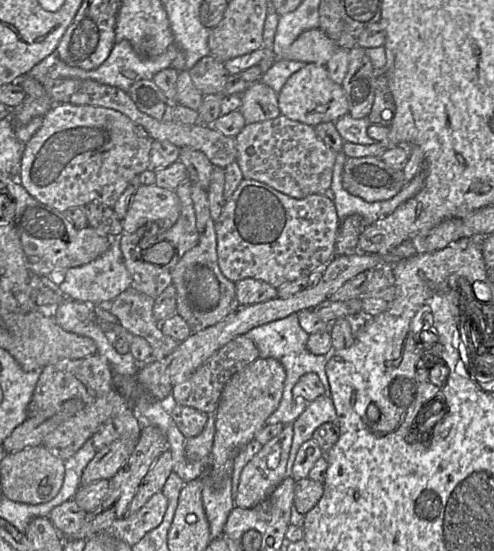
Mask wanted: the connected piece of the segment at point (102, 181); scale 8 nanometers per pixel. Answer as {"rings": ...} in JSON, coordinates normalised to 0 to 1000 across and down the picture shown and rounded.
{"rings":[[[111,189],[87,212],[81,234],[47,265],[36,328],[73,363],[130,385],[198,365],[229,376],[269,321],[306,305],[310,252],[255,209],[213,194]]]}

